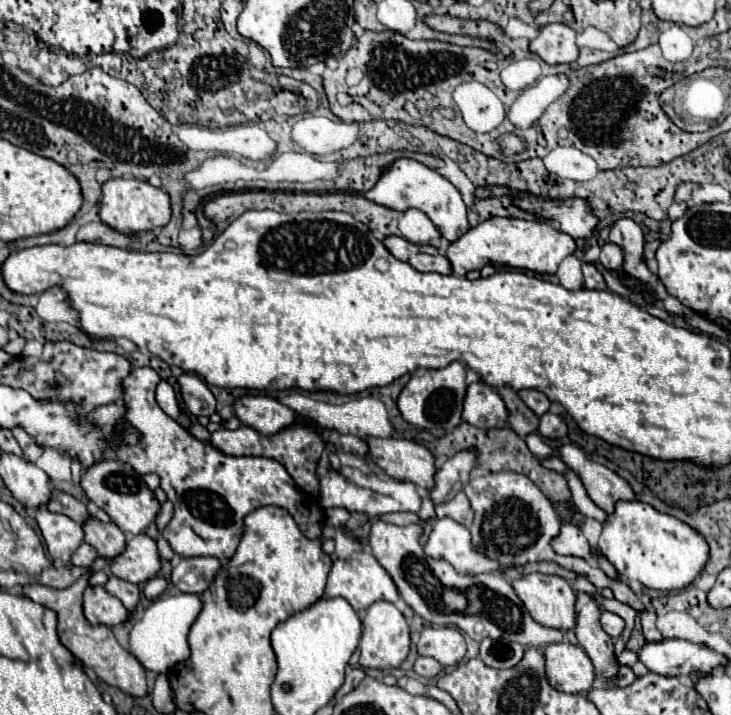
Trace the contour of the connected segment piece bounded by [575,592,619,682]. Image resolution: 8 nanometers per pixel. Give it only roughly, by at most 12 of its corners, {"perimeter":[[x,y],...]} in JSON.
{"perimeter":[[577,594],[575,634],[597,676],[613,678],[619,662],[599,624],[597,602]]}

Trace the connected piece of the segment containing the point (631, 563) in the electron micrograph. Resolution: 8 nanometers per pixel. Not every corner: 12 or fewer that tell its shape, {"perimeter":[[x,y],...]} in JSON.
{"perimeter":[[617,502],[599,552],[627,580],[679,590],[709,562],[689,524]]}

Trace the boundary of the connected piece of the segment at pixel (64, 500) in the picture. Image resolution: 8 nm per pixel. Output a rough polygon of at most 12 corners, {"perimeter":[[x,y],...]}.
{"perimeter":[[53,490],[47,510],[65,514],[77,524],[91,518],[87,506]]}

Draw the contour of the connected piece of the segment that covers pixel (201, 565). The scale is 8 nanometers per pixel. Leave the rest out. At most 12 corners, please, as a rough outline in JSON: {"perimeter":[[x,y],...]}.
{"perimeter":[[181,558],[173,584],[203,594],[221,570],[217,558]]}

